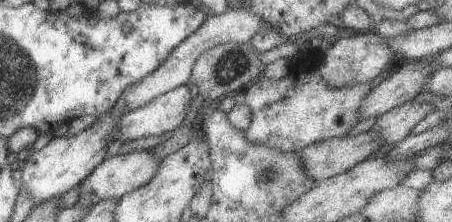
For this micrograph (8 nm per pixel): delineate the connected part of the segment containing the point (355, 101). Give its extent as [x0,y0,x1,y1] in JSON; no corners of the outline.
[244,51,374,152]

